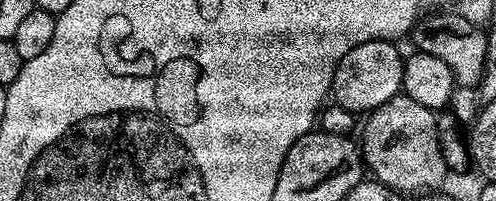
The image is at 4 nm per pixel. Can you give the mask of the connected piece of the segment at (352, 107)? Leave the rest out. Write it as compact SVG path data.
M369 40L348 50L348 54L344 54L344 58L340 58L336 66L333 103L355 114L369 114L399 95L402 92L404 56L403 53L398 53L398 46L389 40Z

